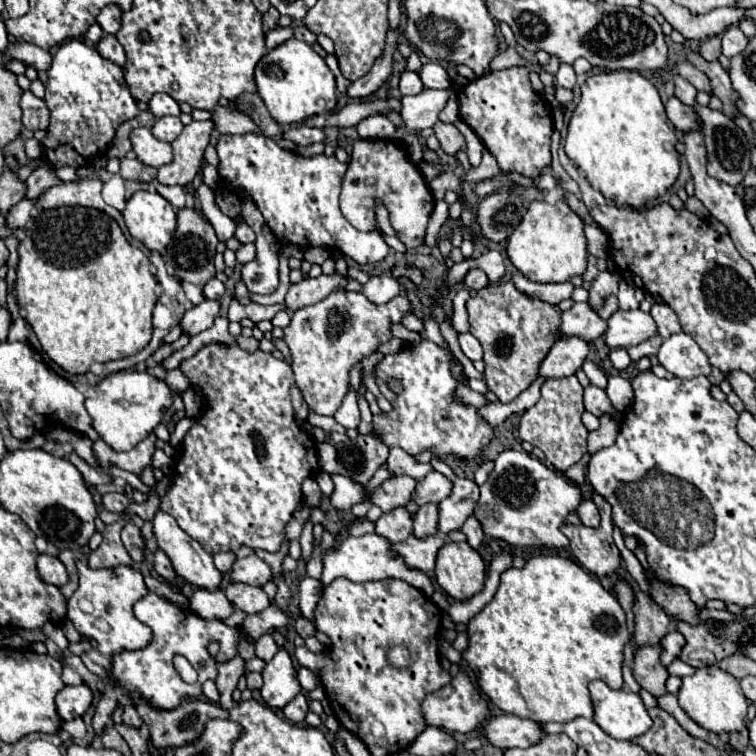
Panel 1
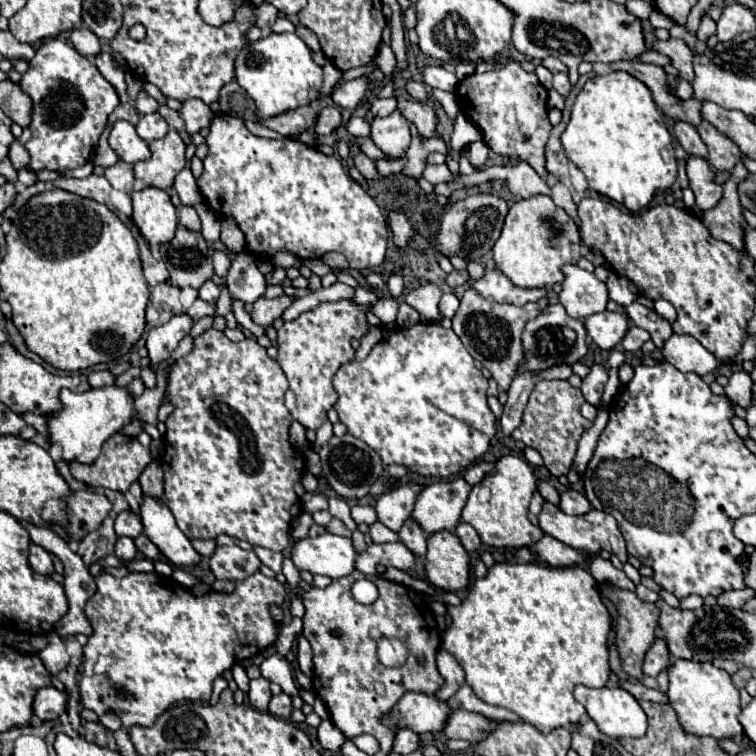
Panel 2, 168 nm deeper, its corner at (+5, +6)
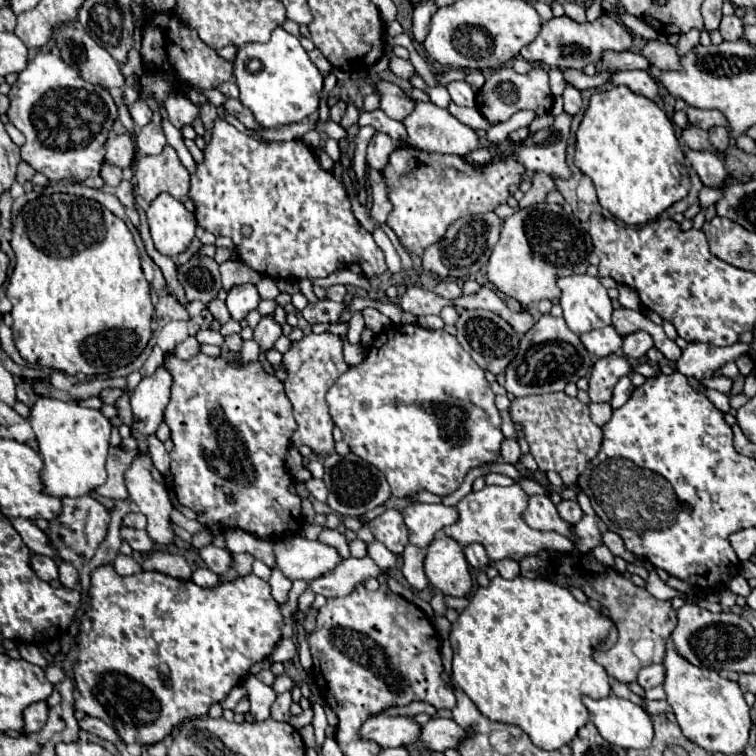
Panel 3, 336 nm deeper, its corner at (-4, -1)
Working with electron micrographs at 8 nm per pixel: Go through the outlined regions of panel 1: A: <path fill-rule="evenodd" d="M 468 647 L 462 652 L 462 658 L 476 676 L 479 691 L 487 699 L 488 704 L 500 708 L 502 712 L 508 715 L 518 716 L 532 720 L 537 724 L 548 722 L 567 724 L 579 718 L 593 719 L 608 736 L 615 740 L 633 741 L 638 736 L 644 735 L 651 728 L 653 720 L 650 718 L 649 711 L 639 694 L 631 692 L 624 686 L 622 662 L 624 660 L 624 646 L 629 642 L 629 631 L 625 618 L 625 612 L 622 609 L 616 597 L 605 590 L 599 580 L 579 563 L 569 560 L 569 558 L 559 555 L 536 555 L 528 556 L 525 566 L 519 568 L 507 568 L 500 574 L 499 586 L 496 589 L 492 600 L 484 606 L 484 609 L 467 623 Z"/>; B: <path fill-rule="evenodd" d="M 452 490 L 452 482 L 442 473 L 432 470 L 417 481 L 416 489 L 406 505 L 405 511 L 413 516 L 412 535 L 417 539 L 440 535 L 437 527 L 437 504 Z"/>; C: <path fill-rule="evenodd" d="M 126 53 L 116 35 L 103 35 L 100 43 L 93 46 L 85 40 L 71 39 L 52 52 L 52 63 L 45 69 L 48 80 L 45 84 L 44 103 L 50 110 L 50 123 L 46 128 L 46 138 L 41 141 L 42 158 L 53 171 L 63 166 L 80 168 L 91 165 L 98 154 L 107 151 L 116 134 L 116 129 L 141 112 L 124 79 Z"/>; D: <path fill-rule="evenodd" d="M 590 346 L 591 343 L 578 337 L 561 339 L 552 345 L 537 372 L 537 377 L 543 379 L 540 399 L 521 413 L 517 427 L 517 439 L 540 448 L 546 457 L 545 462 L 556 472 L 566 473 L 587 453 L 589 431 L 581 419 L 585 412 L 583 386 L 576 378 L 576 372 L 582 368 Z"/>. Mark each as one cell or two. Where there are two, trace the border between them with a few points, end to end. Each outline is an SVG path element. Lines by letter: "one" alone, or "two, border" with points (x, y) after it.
A: two, border (623, 687), (610, 688), (601, 679), (594, 679), (587, 686), (593, 706), (593, 718)
B: two, border (436, 505), (430, 502), (426, 503), (413, 516)
C: two, border (94, 46), (103, 57), (124, 69)
D: two, border (575, 375), (572, 374), (562, 378), (543, 381)

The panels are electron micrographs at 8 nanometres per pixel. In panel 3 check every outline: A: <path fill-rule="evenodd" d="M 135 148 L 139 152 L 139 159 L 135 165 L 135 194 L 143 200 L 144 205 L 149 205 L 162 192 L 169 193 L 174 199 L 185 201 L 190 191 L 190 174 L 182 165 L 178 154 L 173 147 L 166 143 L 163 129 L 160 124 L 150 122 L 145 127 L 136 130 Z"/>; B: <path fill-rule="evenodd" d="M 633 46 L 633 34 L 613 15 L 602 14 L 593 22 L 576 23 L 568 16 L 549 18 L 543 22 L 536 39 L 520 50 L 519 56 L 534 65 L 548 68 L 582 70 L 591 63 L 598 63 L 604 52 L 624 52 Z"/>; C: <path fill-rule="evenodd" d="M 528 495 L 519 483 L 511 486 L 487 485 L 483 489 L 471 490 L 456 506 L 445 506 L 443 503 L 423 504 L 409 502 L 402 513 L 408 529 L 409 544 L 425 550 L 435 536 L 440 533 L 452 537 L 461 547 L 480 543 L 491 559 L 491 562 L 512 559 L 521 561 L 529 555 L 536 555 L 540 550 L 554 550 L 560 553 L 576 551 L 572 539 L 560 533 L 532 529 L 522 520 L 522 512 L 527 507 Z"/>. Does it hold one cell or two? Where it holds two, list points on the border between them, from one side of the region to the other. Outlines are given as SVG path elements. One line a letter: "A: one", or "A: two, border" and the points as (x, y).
A: two, border (166, 143), (157, 154), (139, 154)
B: one
C: two, border (455, 506), (457, 518), (452, 524), (448, 524), (442, 532)

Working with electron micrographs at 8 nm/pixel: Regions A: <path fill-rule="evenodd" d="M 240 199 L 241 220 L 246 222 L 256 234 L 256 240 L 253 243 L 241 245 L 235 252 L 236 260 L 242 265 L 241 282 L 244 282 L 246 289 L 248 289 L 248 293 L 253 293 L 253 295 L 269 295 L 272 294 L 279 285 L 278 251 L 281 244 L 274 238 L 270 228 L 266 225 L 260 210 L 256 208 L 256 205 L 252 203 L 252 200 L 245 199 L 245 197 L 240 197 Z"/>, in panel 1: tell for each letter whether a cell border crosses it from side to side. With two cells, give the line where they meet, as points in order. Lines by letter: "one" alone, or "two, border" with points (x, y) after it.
A: two, border (253, 242), (255, 246), (254, 257), (242, 265)

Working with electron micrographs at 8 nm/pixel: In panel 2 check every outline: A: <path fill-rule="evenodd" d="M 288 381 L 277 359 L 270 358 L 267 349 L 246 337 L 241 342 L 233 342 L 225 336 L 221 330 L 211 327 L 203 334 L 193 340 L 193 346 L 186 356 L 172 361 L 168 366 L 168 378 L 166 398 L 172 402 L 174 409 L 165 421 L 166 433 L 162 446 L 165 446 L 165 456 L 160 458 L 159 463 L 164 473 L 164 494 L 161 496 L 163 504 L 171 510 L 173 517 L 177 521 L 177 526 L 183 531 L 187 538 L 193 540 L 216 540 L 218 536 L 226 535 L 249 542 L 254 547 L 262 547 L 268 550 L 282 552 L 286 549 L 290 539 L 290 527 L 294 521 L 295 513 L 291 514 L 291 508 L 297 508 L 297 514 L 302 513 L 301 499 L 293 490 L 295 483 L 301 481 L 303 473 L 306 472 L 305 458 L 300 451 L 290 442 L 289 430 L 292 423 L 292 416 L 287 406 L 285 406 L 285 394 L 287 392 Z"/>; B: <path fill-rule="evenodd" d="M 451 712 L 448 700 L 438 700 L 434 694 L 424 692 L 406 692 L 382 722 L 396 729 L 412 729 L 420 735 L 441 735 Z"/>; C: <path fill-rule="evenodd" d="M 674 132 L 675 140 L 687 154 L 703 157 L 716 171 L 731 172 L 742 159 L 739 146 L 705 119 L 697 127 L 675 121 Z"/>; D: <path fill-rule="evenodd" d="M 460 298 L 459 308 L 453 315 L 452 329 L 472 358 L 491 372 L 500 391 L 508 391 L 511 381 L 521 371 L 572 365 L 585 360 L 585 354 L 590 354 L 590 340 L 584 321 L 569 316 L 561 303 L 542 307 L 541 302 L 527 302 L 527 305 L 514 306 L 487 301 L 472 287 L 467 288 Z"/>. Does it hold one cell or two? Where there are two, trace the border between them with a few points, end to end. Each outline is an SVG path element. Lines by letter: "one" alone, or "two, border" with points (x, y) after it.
A: one
B: one
C: two, border (696, 127), (698, 136), (706, 147), (706, 158)
D: two, border (541, 306), (536, 316), (522, 330), (523, 361), (520, 364), (521, 370)

